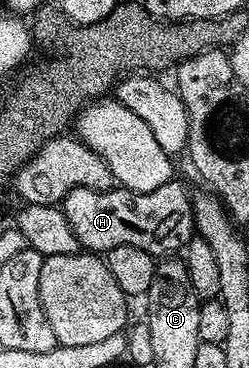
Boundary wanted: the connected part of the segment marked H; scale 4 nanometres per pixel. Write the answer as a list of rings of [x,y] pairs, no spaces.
[[[172,179],[156,191],[134,193],[130,189],[88,189],[80,187],[68,193],[60,202],[62,214],[68,219],[72,231],[76,231],[79,246],[83,250],[99,255],[106,254],[112,247],[127,245],[148,251],[155,259],[174,255],[185,250],[191,237],[195,236],[194,202],[191,190],[186,190]]]

